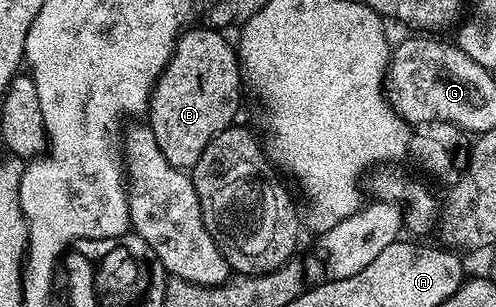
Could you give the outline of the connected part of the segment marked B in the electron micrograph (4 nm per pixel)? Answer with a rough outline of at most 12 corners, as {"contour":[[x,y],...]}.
{"contour":[[185,29],[147,125],[191,171],[237,121],[242,67],[219,29]]}

